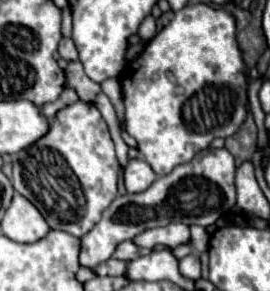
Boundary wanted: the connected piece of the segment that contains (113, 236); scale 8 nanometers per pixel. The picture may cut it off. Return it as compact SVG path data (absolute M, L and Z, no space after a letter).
M205 148L189 164L179 164L173 172L157 178L145 192L117 196L97 222L79 242L79 264L93 268L111 258L115 246L123 240L135 238L139 232L165 226L169 222L215 224L227 210L235 206L235 160L227 148Z

